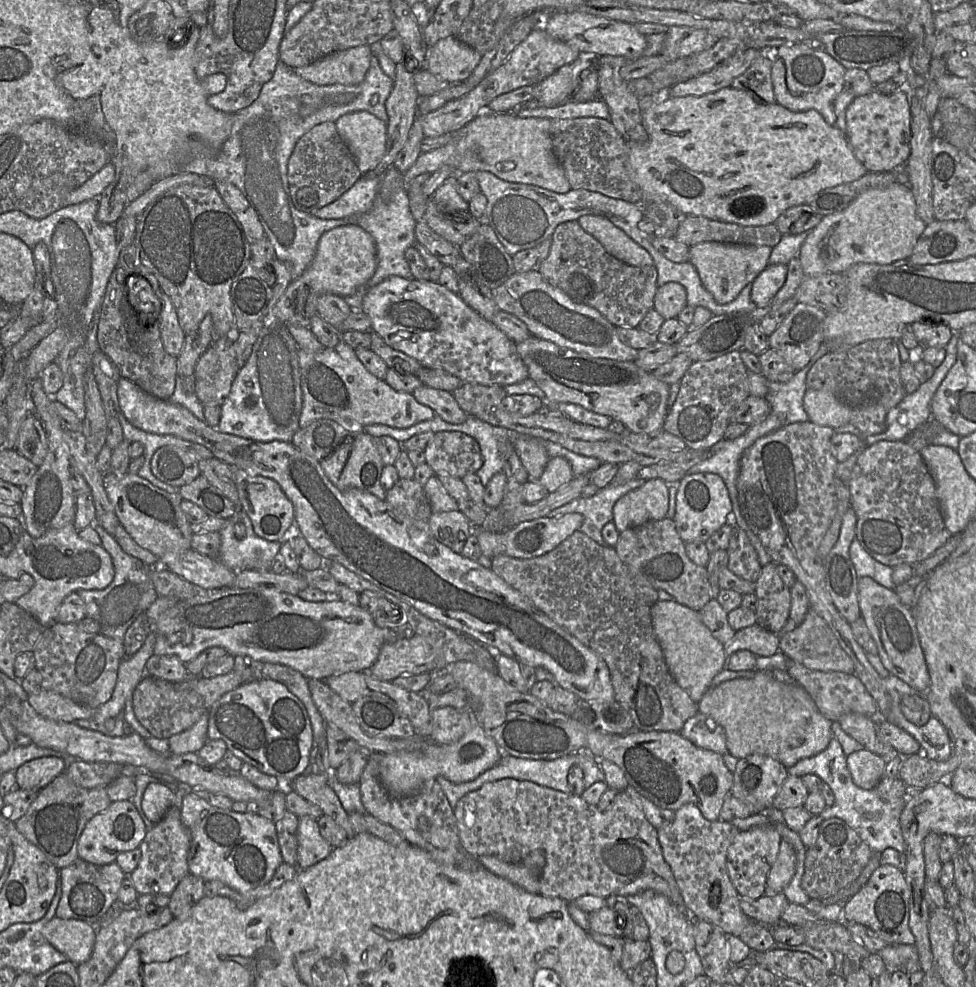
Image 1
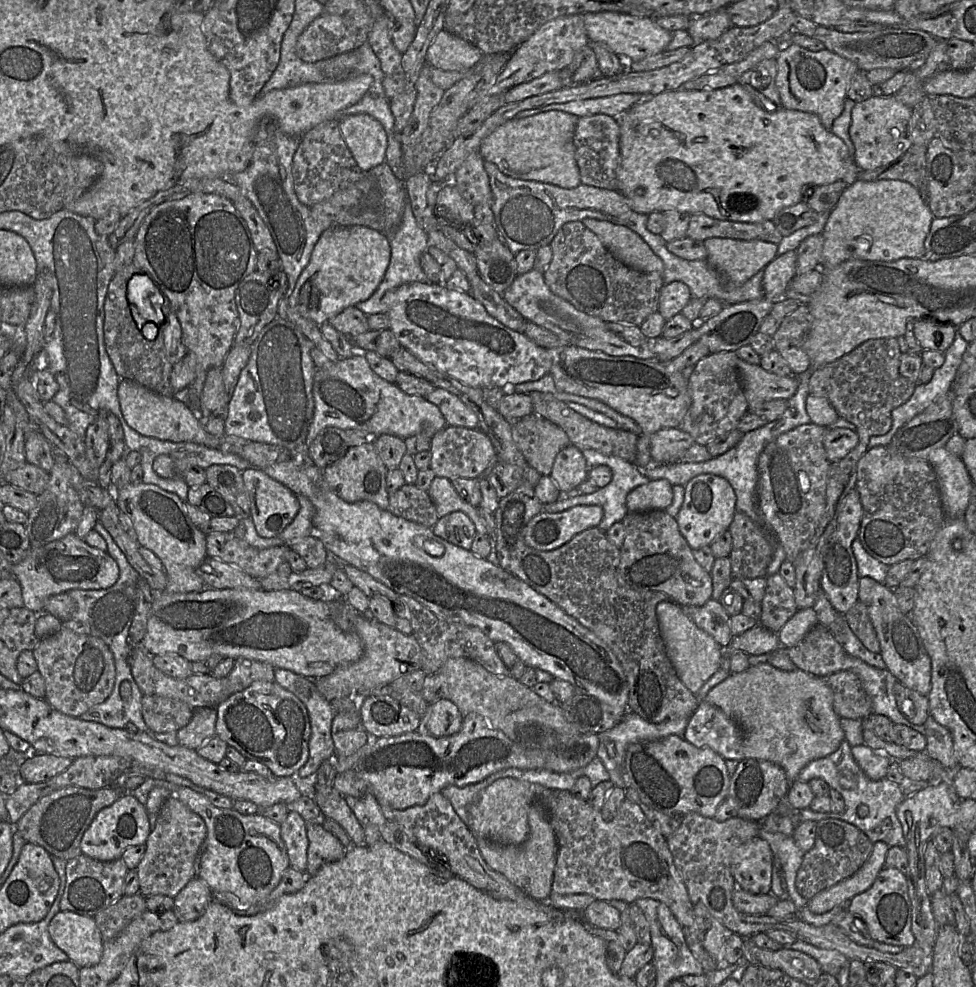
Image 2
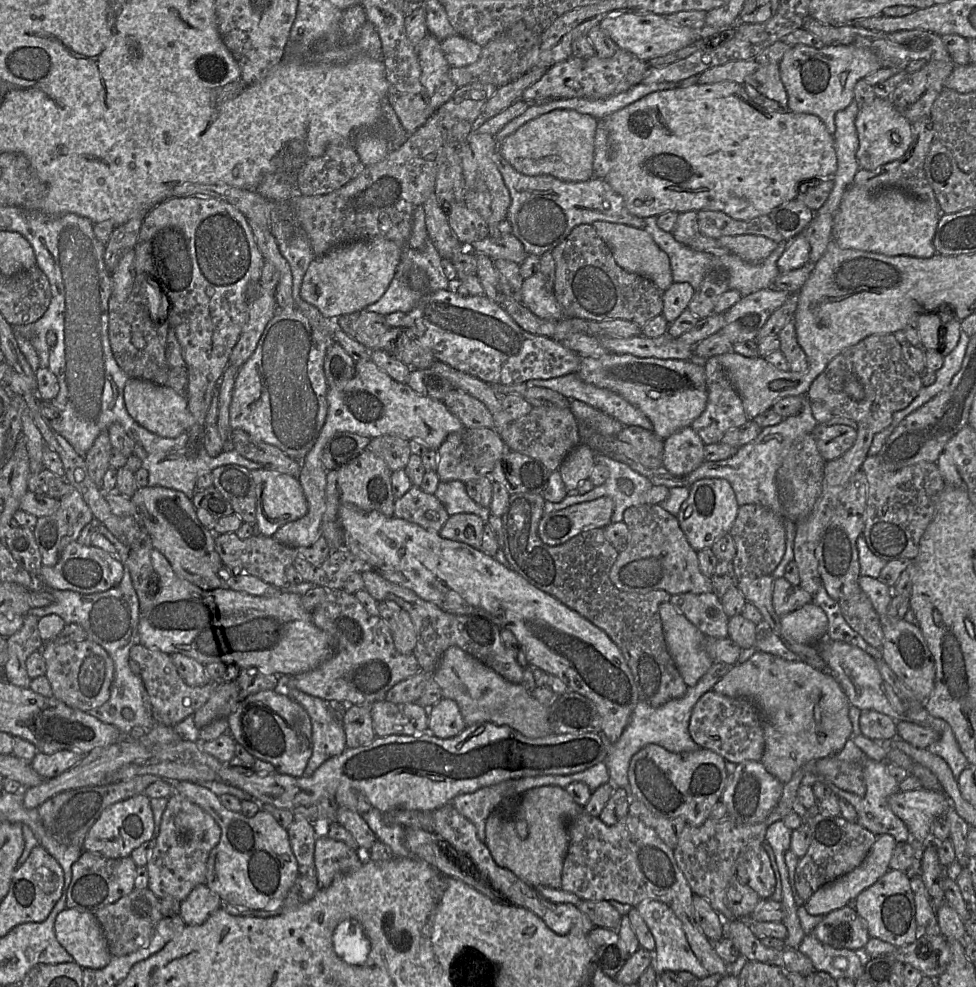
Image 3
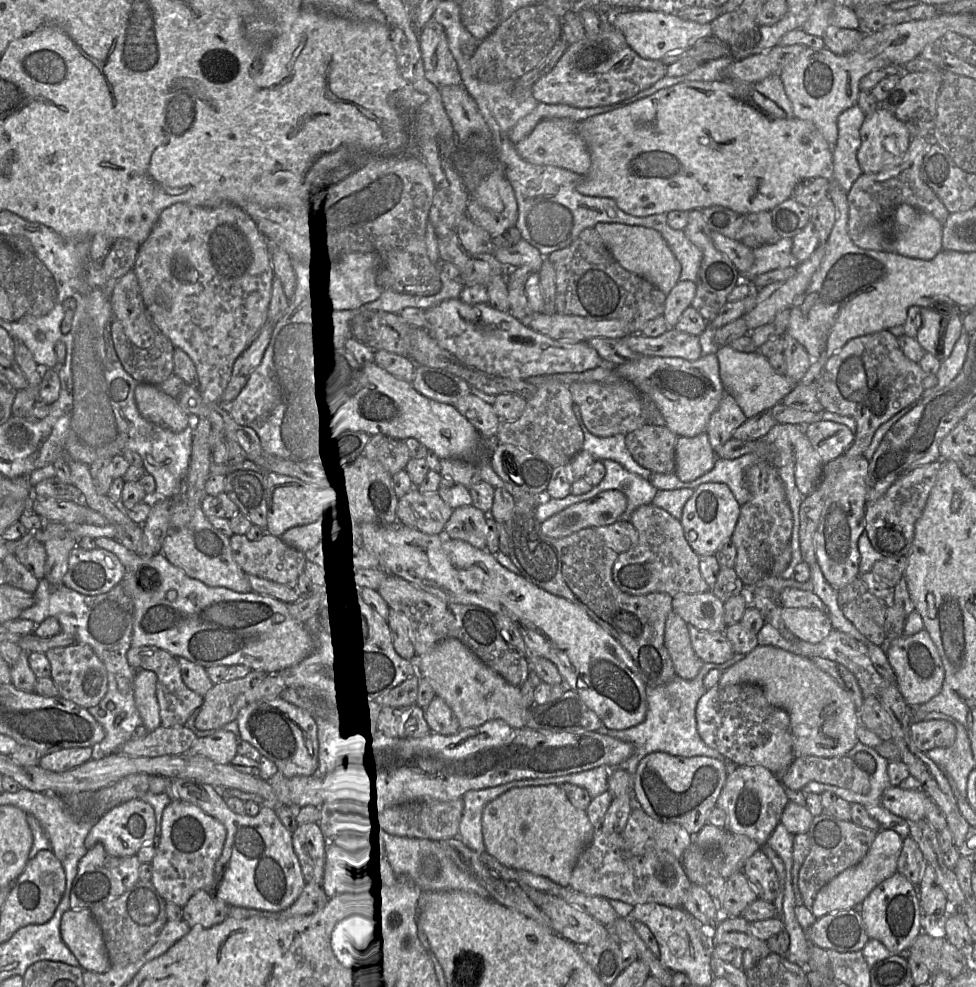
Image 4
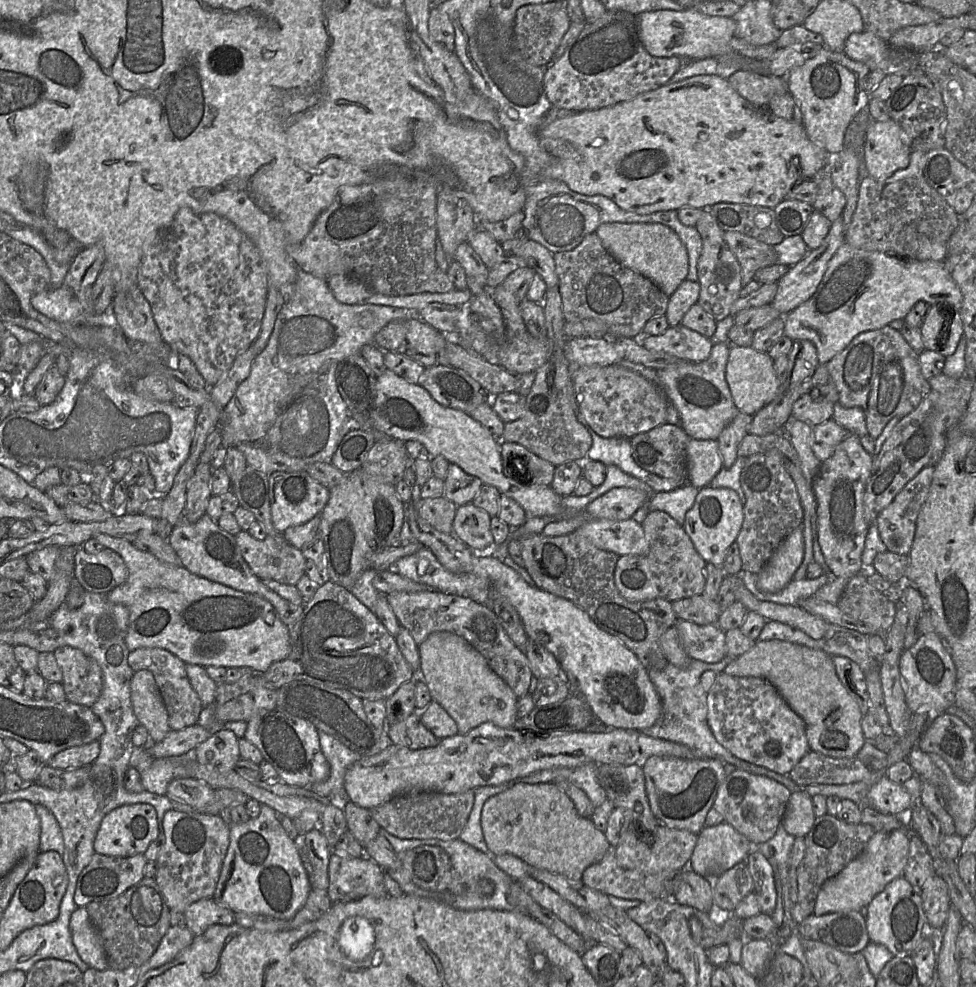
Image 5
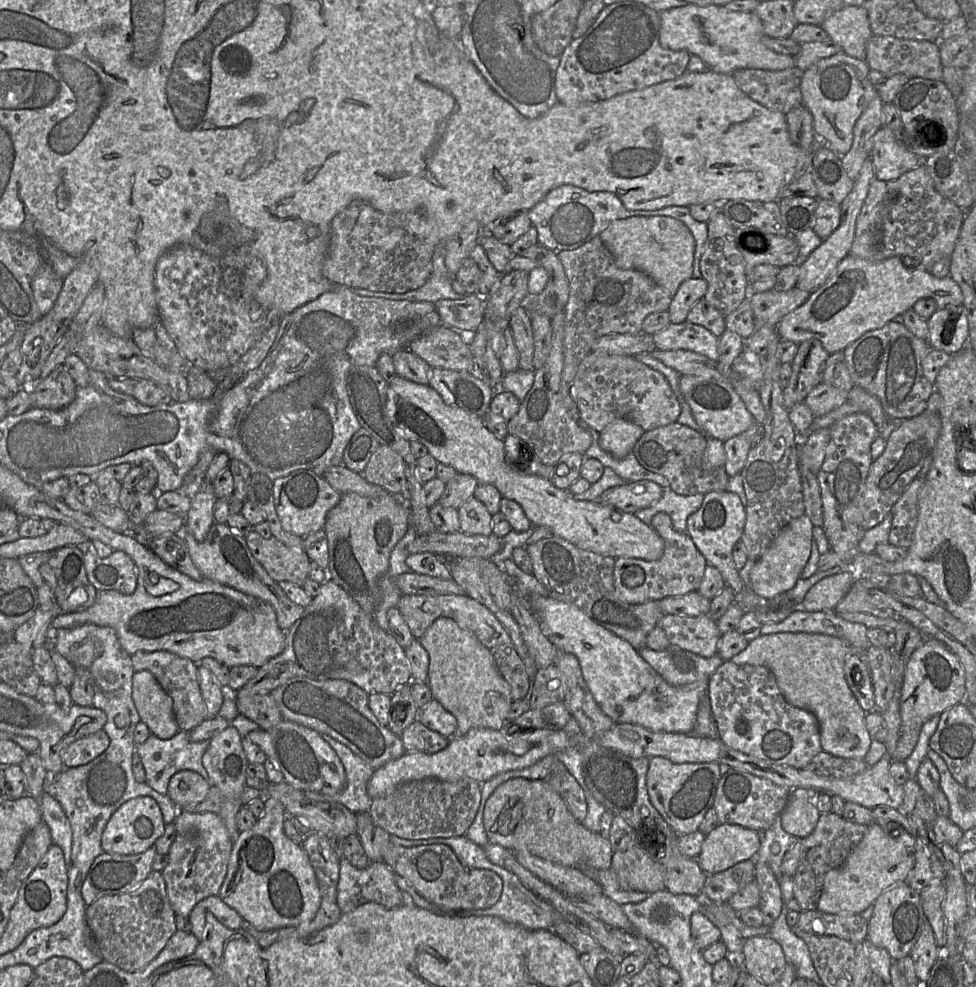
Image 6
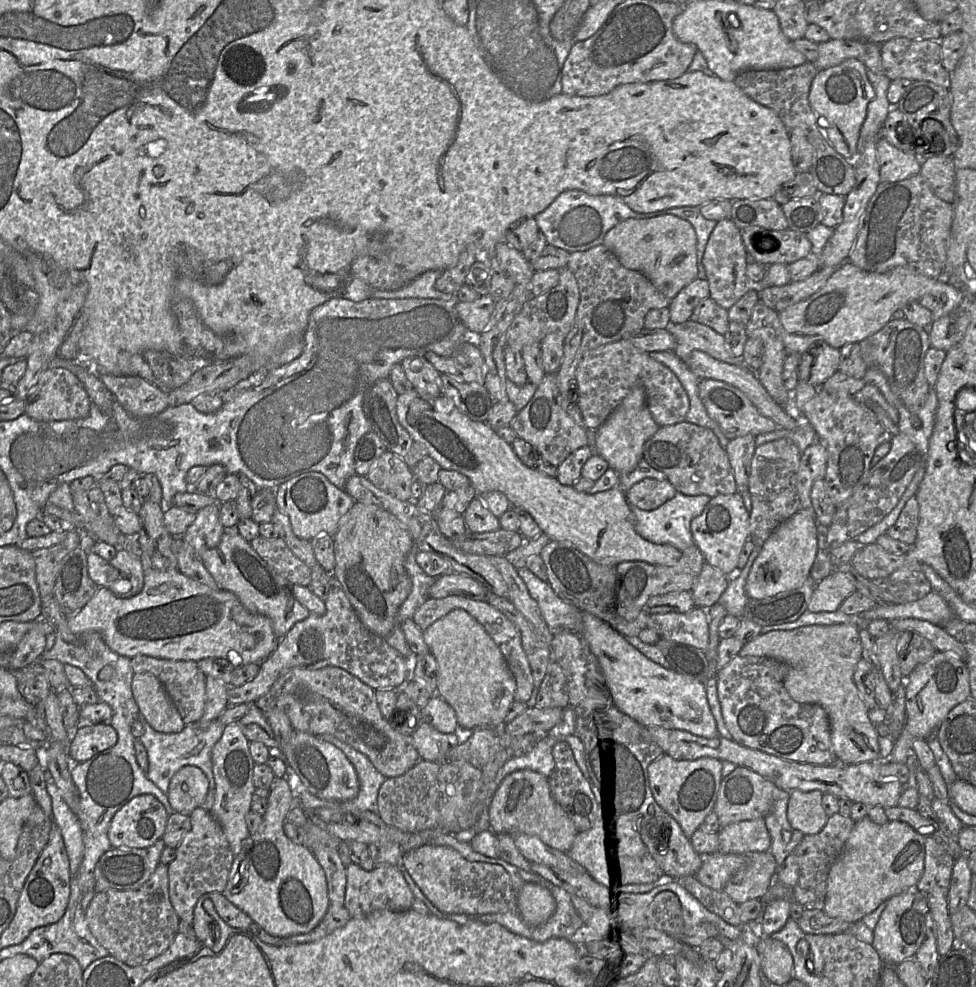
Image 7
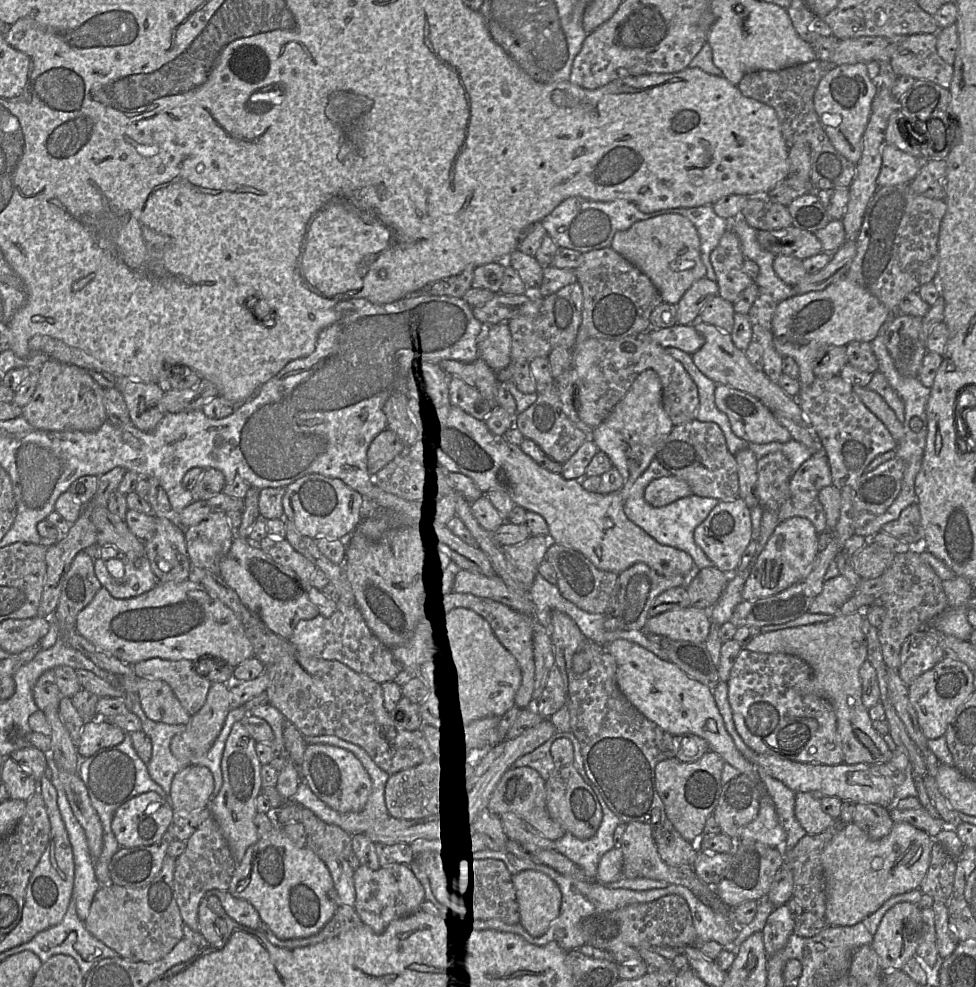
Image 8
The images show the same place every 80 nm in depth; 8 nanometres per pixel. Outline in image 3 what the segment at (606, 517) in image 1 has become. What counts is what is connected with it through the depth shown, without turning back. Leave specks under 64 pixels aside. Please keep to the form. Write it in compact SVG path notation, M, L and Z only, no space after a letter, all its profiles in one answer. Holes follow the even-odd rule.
M599 454L597 460L609 469L609 477L600 486L582 495L567 495L561 502L545 501L545 514L563 510L569 506L592 501L607 496L614 502L611 523L622 522L624 512L632 506L644 504L644 494L653 487L653 484L644 476L631 469L628 465Z

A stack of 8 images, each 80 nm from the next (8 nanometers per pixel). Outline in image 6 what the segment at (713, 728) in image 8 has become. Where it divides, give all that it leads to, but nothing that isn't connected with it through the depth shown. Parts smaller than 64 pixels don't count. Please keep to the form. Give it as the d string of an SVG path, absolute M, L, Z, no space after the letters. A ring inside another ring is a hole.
M547 596L529 598L542 633L558 651L571 653L579 661L583 678L602 711L616 724L639 725L651 731L692 734L701 697L707 693L709 680L671 685L657 673L629 642L599 625L574 604Z

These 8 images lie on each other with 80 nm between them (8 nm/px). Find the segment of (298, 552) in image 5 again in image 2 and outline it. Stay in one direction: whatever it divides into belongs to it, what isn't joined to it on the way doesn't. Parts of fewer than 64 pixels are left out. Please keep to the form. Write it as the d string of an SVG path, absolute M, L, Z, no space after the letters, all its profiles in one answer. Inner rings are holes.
M233 531L206 534L208 557L233 565L257 579L277 573L289 549L288 544L259 549L237 538Z

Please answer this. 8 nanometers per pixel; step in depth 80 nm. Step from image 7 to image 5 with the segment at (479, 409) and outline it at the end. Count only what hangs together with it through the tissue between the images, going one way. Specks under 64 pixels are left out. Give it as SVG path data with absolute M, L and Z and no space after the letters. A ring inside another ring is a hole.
M449 365L425 368L418 384L439 404L470 413L491 398L469 374Z

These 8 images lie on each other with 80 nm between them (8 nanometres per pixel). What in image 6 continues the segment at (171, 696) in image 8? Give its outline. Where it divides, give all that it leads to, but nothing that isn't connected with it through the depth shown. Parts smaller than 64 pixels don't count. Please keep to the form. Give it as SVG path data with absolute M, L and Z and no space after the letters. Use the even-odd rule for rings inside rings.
M150 671L134 672L132 698L140 721L148 726L151 734L167 740L180 731L174 715L173 701Z

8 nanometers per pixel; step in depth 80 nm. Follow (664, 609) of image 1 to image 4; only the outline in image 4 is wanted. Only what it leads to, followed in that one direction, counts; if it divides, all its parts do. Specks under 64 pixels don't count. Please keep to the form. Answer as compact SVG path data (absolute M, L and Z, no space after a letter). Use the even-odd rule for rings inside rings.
M671 612L666 619L664 645L676 675L685 680L695 678L704 662L692 648L688 624L675 612Z

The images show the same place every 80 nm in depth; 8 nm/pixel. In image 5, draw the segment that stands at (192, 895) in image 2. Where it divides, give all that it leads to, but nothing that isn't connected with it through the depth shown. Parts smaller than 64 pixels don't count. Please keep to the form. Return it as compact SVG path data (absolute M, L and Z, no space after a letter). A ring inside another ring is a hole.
M213 898L201 899L189 905L184 911L186 925L195 936L204 933L213 925L232 925L235 912L217 903Z

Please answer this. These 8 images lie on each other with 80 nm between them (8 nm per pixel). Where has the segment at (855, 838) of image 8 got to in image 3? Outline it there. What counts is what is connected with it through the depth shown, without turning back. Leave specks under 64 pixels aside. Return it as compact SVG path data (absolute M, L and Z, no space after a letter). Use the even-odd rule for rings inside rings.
M889 834L877 836L875 843L871 847L862 864L851 872L821 887L810 897L807 902L805 902L804 906L807 912L812 916L826 916L830 912L849 905L849 903L854 901L862 891L875 884L878 879L880 879L890 870L889 862L896 845L897 842Z

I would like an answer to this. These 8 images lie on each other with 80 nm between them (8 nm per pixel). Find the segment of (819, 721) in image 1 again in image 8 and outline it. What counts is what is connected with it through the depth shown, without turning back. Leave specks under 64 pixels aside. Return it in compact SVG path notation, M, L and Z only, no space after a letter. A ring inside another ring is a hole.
M863 611L839 614L827 622L762 633L745 647L757 653L793 655L810 666L812 677L800 683L801 693L814 694L831 703L837 719L837 734L843 749L844 763L848 765L889 763L893 753L873 728L868 710L862 702L859 669L867 660L867 641L861 629L863 620Z

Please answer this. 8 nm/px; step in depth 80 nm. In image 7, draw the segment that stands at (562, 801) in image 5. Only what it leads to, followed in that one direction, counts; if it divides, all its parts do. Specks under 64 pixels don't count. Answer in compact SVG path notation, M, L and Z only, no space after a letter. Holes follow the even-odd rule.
M532 770L515 771L506 776L495 791L488 807L490 830L494 834L524 833L537 836L550 848L568 852L577 830L561 806L553 799L548 779Z

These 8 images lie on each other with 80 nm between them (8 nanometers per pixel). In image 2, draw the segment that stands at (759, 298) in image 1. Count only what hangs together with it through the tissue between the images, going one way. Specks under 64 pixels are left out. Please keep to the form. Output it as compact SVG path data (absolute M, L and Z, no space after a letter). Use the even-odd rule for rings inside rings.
M788 251L776 256L763 271L762 287L764 297L776 301L784 296L789 283L795 276L797 251Z

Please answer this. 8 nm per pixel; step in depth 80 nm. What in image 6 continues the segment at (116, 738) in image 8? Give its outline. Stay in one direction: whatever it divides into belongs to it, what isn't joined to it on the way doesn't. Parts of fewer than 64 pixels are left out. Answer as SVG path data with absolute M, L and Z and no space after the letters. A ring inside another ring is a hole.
M103 729L80 738L63 749L61 753L63 765L65 768L71 768L88 764L101 755L109 744L109 736Z

